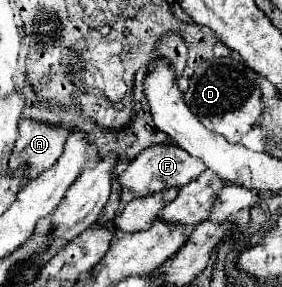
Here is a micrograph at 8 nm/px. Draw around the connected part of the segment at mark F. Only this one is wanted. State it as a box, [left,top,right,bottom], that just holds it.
[119,143,207,197]

